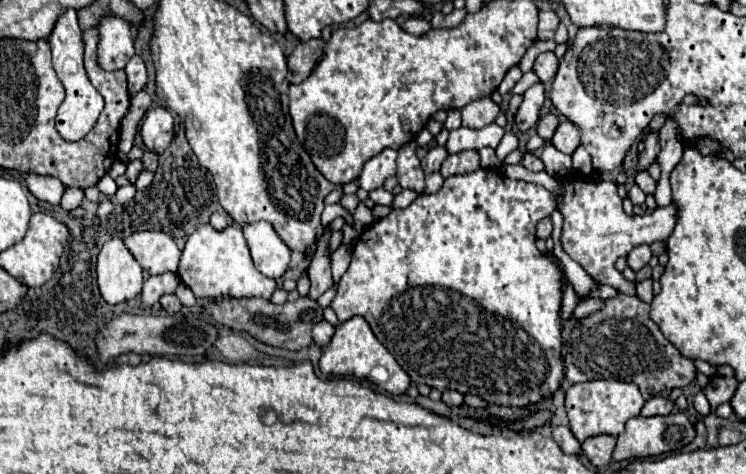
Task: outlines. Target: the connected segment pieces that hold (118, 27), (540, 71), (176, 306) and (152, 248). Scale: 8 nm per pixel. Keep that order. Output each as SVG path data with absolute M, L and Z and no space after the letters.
M105 14L99 20L99 66L105 70L125 68L129 58L135 54L133 34L129 24L113 14Z
M543 52L537 56L533 72L539 76L541 82L549 82L557 74L557 68L559 68L559 58L555 56L555 52Z
M163 294L159 302L161 302L163 310L165 310L165 312L169 312L169 314L175 314L175 312L179 312L179 310L181 310L181 302L177 300L177 296L175 296L175 294Z
M137 232L123 240L147 274L175 272L181 250L165 232Z

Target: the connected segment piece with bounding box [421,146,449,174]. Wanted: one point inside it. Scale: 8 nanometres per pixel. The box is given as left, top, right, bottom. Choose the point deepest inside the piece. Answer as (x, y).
(431, 162)

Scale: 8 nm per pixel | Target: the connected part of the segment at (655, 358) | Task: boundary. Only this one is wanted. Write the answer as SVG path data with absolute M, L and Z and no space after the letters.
M617 292L617 296L603 300L601 310L577 320L569 344L573 362L565 362L565 380L569 384L597 378L633 382L645 400L673 388L685 388L697 370L689 358L681 356L677 348L665 340L657 324L649 318L649 308L651 306L637 296Z

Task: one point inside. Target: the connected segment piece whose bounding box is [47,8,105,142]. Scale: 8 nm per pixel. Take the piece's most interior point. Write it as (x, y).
(77, 115)

